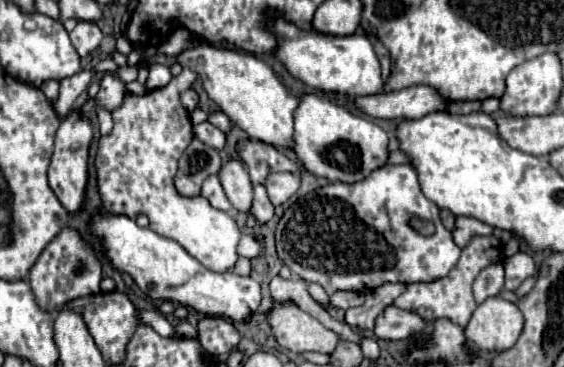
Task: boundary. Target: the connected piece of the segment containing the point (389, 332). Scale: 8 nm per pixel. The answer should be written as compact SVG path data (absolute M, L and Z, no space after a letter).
M387 306L375 318L375 336L383 340L407 340L417 332L425 330L427 322L421 320L415 312L399 310L397 306Z

